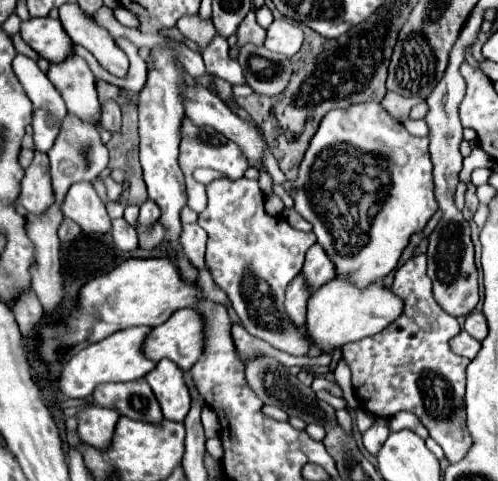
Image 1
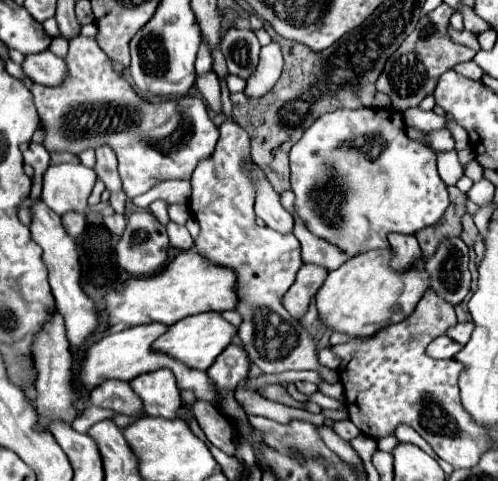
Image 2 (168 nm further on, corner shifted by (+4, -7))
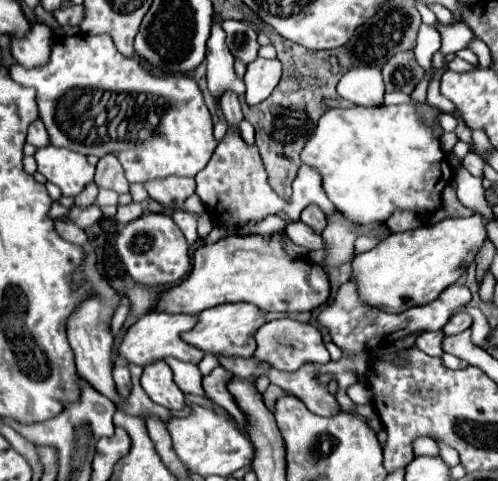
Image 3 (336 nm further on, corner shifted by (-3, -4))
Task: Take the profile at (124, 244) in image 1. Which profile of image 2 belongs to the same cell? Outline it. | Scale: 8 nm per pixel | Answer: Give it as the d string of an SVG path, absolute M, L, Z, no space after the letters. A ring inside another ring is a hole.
M113 213L113 215L105 217L105 225L109 227L111 233L121 235L121 231L125 229L125 215L121 215L121 213Z

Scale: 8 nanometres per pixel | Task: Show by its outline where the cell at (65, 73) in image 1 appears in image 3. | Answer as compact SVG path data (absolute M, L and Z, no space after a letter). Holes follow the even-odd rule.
M34 24L24 38L12 36L12 56L24 68L38 68L48 64L54 34L44 24Z

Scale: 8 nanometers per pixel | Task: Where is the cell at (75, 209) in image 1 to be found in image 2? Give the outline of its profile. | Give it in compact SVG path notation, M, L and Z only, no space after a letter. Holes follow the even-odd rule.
M81 163L51 165L43 173L41 199L57 211L57 215L65 215L69 211L85 215L87 197L91 195L95 179L95 171Z

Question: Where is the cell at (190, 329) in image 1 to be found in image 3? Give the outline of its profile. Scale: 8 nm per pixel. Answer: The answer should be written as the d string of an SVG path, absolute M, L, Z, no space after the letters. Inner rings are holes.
M244 302L220 304L220 306L214 306L214 308L208 308L208 310L200 312L196 328L184 332L184 340L188 340L192 346L200 348L206 354L214 354L214 356L244 356L244 358L248 358L256 350L254 332L264 322L266 320L262 318L262 312L256 306L252 306L252 304L244 304Z

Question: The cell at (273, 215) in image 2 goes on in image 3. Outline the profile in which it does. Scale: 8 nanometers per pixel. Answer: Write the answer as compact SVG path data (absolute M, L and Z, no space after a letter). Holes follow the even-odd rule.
M298 220L298 222L294 222L294 224L288 224L288 226L286 226L286 234L290 236L292 242L296 242L296 244L308 248L308 250L322 250L322 248L324 248L322 236L314 234L314 230L308 228L302 220Z

